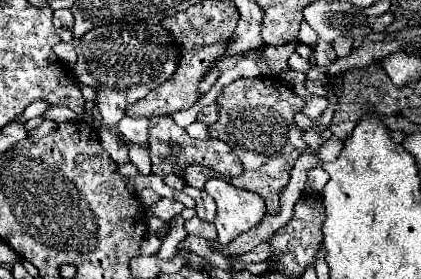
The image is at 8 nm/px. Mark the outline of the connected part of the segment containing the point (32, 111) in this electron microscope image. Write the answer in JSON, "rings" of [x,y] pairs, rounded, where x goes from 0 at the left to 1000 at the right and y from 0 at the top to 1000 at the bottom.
{"rings":[[[78,362],[45,419],[40,419],[40,434],[69,434],[74,419],[88,419],[88,412],[102,412],[112,391],[116,391],[121,376],[112,376],[112,362]]]}

